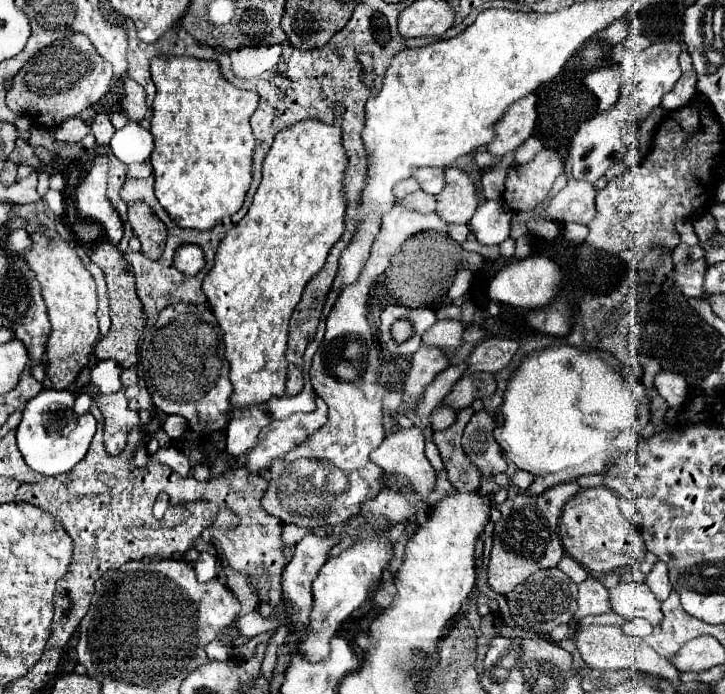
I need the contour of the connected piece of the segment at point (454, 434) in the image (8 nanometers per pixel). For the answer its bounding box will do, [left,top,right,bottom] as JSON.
[433,407,483,493]

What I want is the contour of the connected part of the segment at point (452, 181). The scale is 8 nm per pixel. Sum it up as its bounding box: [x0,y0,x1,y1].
[437,169,477,225]

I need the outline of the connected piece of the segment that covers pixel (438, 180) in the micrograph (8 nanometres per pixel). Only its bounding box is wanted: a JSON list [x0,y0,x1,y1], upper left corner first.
[413,167,443,195]

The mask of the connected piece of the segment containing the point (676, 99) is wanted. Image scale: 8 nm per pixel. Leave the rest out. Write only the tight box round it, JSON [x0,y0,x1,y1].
[663,51,697,111]

